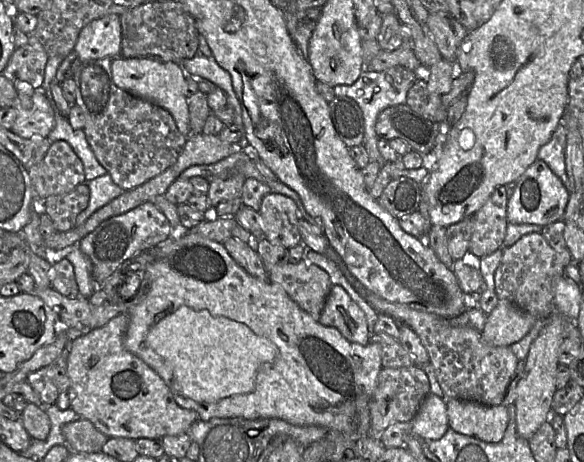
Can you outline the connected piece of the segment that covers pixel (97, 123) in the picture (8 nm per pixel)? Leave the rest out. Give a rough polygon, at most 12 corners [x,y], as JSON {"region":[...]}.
{"region":[[111,59],[72,79],[99,163],[124,191],[172,166],[187,137],[119,88]]}

